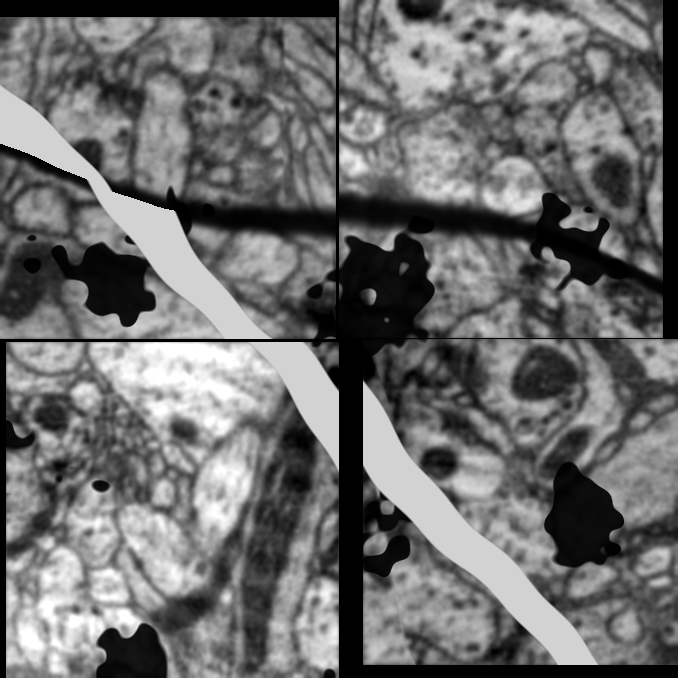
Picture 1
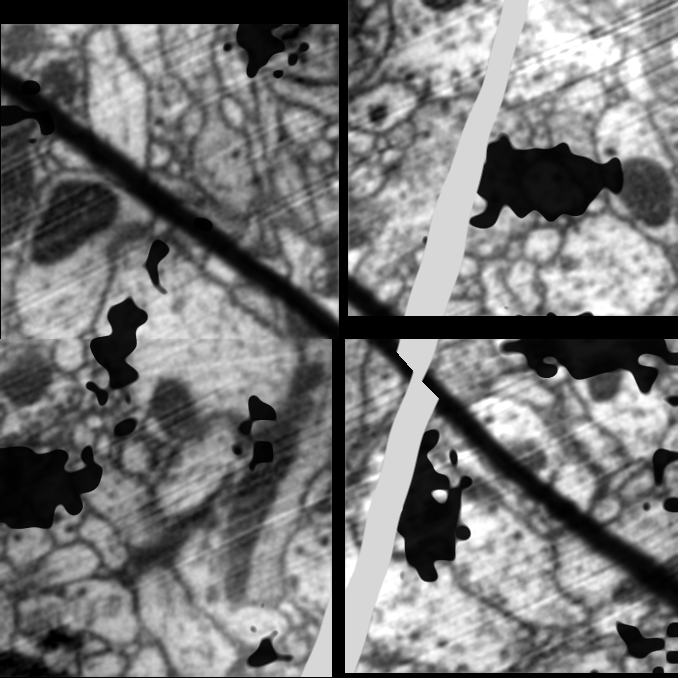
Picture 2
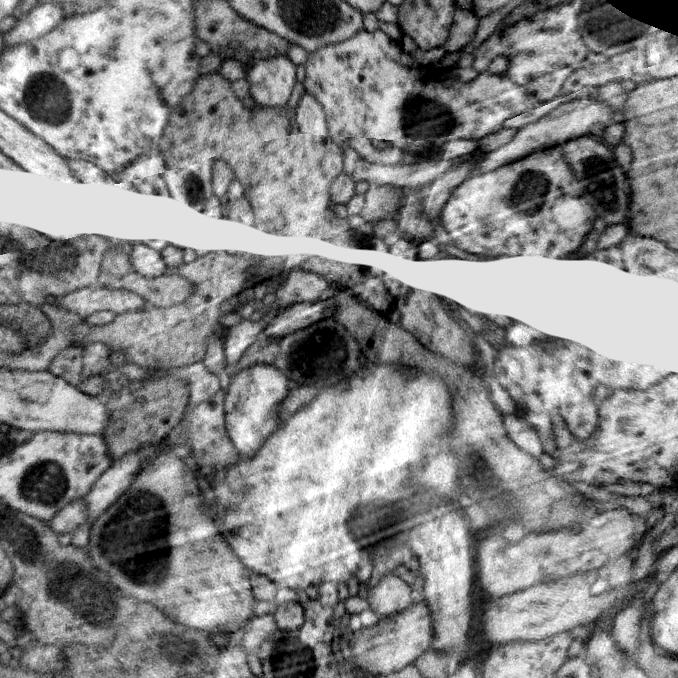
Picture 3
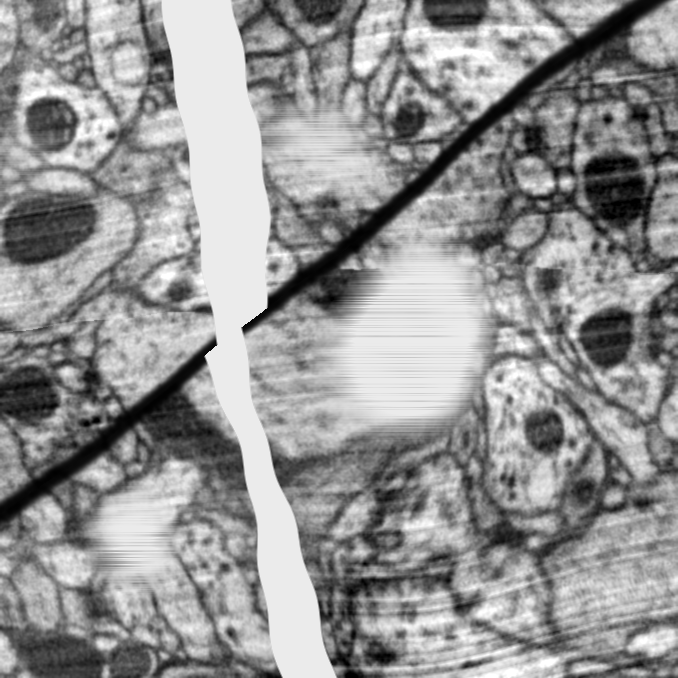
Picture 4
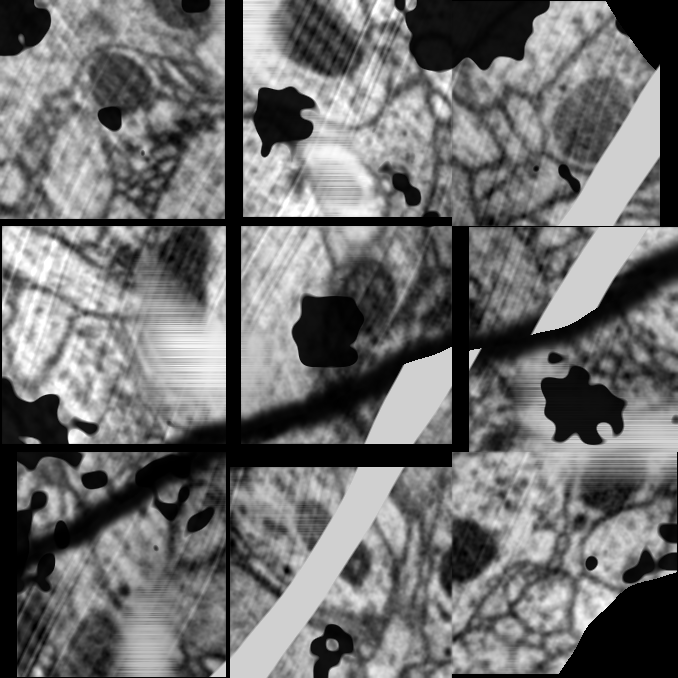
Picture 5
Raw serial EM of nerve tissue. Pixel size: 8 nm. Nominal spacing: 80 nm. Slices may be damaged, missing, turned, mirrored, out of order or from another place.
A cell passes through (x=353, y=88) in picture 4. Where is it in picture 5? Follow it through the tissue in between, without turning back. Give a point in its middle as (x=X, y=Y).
(x=557, y=232)

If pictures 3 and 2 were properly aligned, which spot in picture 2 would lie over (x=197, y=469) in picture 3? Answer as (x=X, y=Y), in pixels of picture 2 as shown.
(x=161, y=232)

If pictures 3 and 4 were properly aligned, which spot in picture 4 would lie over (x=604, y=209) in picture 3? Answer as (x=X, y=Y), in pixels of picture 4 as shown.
(x=558, y=517)

